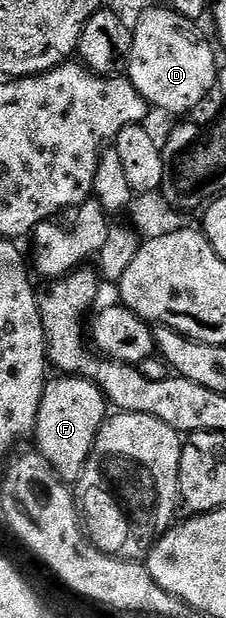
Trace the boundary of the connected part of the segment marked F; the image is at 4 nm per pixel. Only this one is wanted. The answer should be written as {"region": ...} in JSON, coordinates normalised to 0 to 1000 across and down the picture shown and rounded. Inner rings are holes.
{"region":[[[243,608],[212,617],[181,641],[181,660],[164,667],[155,694],[146,697],[150,720],[173,735],[226,752],[226,761],[274,780],[301,783],[345,782],[358,764],[403,736],[412,718],[429,712],[438,696],[482,675],[482,652],[465,639],[412,621],[372,612],[310,608]]]}

